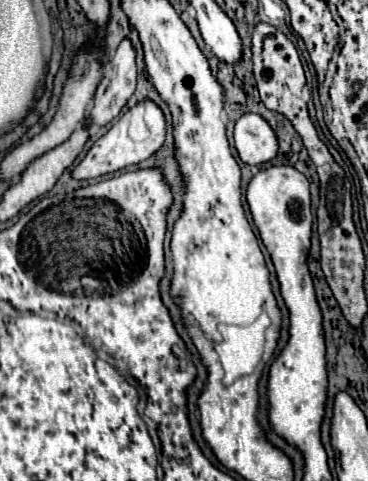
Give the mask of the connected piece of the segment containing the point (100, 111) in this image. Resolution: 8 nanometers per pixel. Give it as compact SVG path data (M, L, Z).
M124 38L114 56L108 60L102 72L102 82L96 90L94 104L86 116L86 124L108 124L116 118L122 106L136 90L136 50L128 38Z

